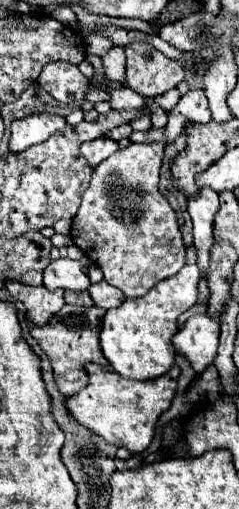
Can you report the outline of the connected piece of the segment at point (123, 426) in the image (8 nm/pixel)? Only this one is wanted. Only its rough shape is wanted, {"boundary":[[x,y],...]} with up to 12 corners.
{"boundary":[[87,364],[69,412],[141,454],[177,392],[179,366],[137,382]]}

